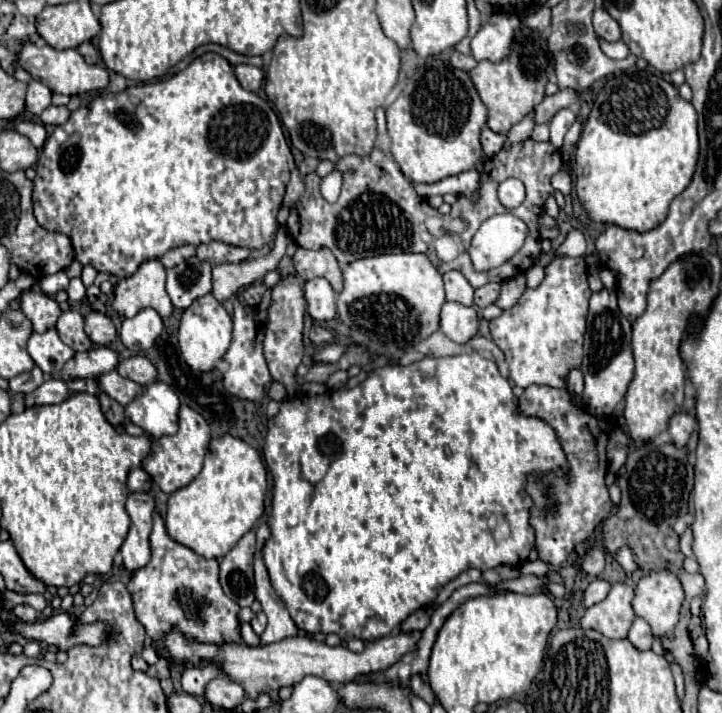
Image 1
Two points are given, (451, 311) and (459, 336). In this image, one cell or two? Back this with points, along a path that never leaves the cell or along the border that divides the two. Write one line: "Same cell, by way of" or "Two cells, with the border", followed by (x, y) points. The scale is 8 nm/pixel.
Same cell, by way of (455, 334)

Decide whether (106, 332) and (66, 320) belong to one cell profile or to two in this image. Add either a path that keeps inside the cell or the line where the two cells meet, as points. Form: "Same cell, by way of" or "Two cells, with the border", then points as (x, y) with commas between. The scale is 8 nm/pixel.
Two cells, with the border (84, 317), (84, 330), (86, 331), (86, 334), (90, 337), (90, 340), (92, 340), (92, 342), (96, 346)

